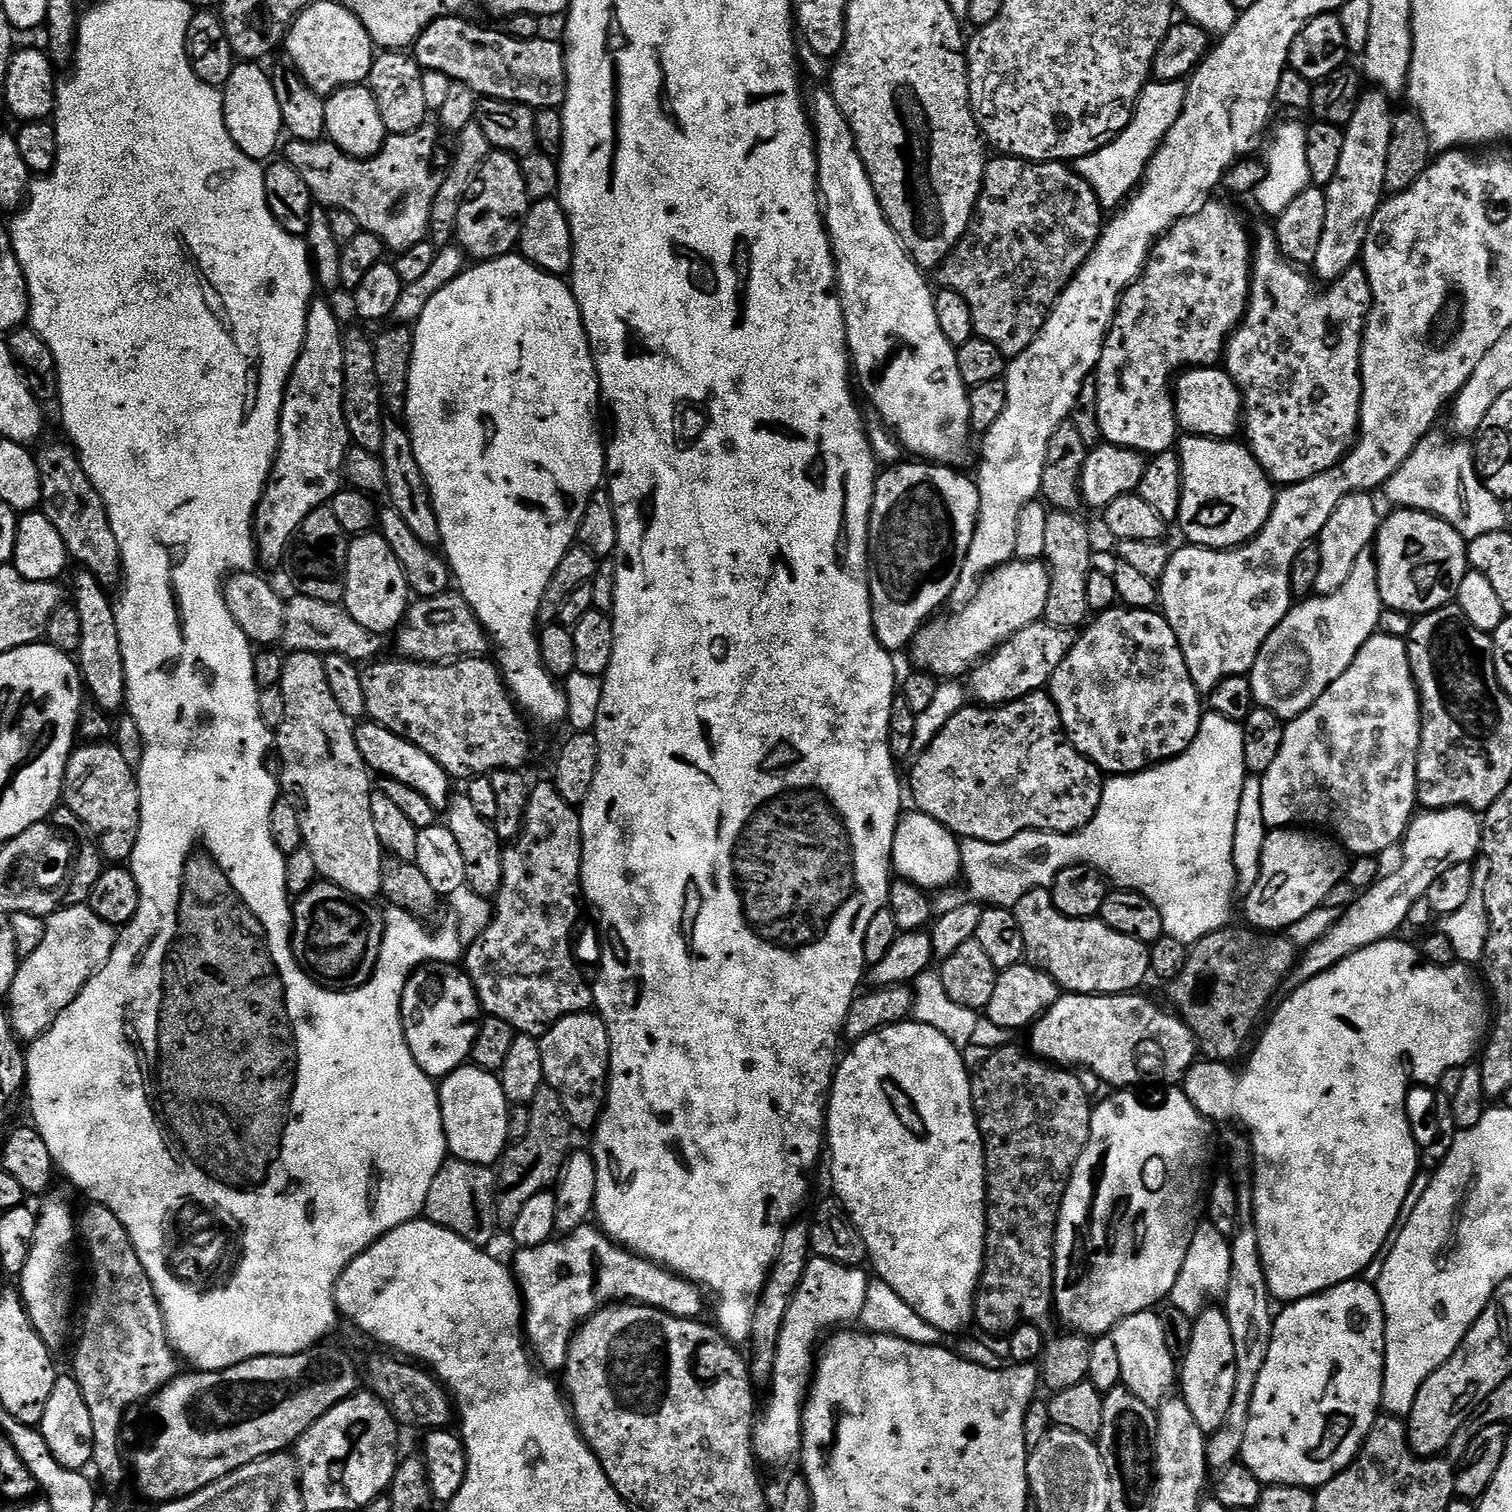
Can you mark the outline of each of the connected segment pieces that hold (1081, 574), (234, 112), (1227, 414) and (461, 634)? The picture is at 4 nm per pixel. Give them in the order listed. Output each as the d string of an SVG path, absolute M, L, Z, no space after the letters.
M1055 510L1049 511L1046 518L1046 550L1043 559L1052 573L1052 581L1050 598L1046 598L1044 620L1059 628L1079 629L1090 616L1086 602L1086 582L1088 575L1094 570L1092 566L1094 545L1087 526L1079 520L1080 518L1079 515L1070 512Z
M256 62L237 63L222 91L226 130L230 130L230 138L234 138L242 154L264 162L277 155L282 144L280 136L284 132L284 123L282 110L278 110L278 98L274 94L271 75L267 71L263 72L260 67Z
M1213 366L1211 368L1190 368L1190 369L1181 371L1179 375L1175 377L1174 399L1176 401L1176 422L1177 422L1177 425L1179 425L1179 427L1183 429L1185 433L1187 433L1187 435L1189 436L1209 436L1210 439L1212 440L1227 440L1229 438L1235 437L1237 435L1235 432L1239 433L1241 431L1242 413L1244 411L1244 398L1240 391L1239 383L1237 383L1237 381L1234 379L1233 373L1231 376L1230 373L1223 372L1222 369L1223 367L1220 367L1220 366Z
M449 590L440 596L425 596L411 601L408 615L395 633L396 648L405 660L422 664L443 664L465 658L480 658L489 651L490 637L459 591Z

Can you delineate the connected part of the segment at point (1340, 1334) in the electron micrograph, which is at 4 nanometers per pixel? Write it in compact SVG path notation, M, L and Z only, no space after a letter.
M1363 1278L1347 1280L1338 1286L1328 1288L1316 1296L1307 1296L1301 1300L1293 1300L1281 1307L1272 1326L1272 1341L1266 1354L1266 1362L1262 1366L1262 1374L1258 1374L1258 1386L1254 1386L1254 1398L1248 1407L1248 1421L1244 1435L1242 1463L1260 1479L1261 1485L1297 1484L1300 1488L1319 1489L1321 1484L1330 1482L1337 1474L1355 1460L1359 1454L1368 1431L1374 1426L1376 1417L1382 1408L1382 1390L1384 1389L1384 1355L1386 1354L1386 1322L1380 1296L1376 1292L1375 1283L1368 1283Z

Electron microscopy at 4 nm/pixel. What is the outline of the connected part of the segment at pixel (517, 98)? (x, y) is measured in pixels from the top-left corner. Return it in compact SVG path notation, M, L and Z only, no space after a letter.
M441 14L416 39L414 55L425 72L446 74L458 84L470 86L477 97L490 100L505 100L511 104L526 104L533 110L560 108L568 93L568 58L563 43L556 40L519 40L507 31L495 32L492 28L479 28L471 19L459 14Z

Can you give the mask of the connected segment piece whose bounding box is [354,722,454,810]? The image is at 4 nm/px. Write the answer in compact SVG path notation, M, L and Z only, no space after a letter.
M375 722L357 723L354 731L358 750L373 773L381 772L379 774L381 777L406 782L406 786L418 790L418 794L422 794L422 798L426 798L426 802L430 802L430 806L434 806L438 810L447 809L448 802L454 795L453 781L450 779L448 771L442 766L438 766L438 762L434 762L434 758L430 758L430 754L426 754L426 750L414 746L406 738L386 730L381 724Z

